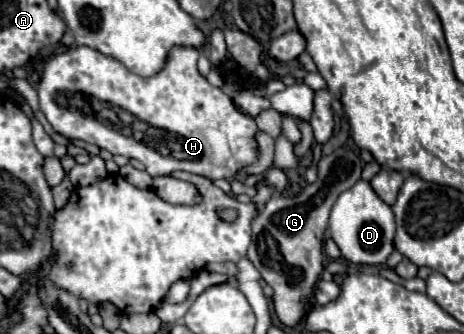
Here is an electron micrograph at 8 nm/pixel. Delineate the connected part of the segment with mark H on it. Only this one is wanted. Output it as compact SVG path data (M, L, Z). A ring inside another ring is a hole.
M70 47L64 53L51 56L45 63L37 92L40 111L54 127L56 133L68 141L84 141L112 155L124 155L138 159L146 165L150 175L170 175L172 171L188 171L210 179L232 179L242 167L256 161L256 121L240 113L232 99L220 89L208 83L198 73L198 51L192 47L172 47L160 73L152 77L140 77L128 71L120 61L108 57L96 49ZM64 92L76 93L74 101L60 101Z

